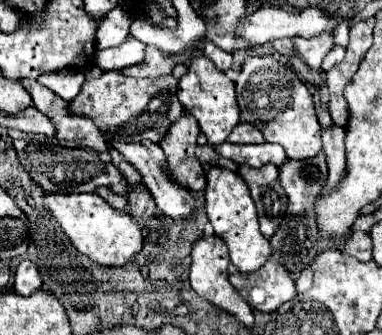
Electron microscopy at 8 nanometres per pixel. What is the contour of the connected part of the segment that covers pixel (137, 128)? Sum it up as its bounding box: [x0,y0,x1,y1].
[71,71,183,143]

